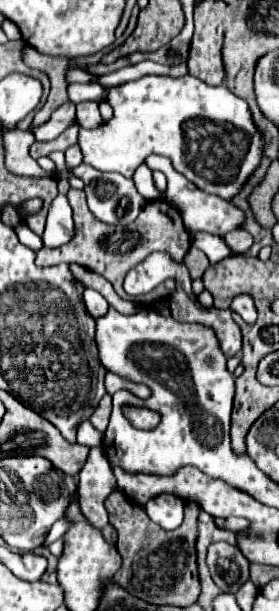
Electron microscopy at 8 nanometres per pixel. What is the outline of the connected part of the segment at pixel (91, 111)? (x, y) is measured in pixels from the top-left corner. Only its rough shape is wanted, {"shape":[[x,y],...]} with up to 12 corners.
{"shape":[[98,102],[76,104],[82,128],[102,126]]}

